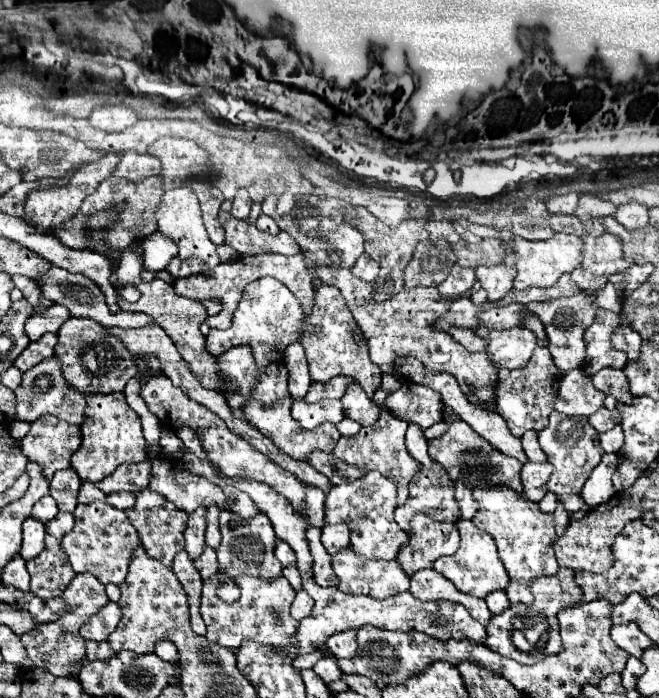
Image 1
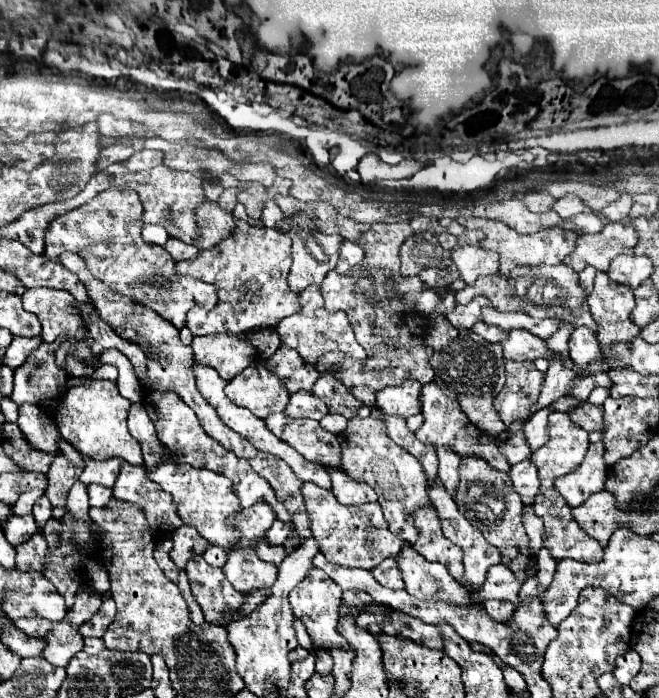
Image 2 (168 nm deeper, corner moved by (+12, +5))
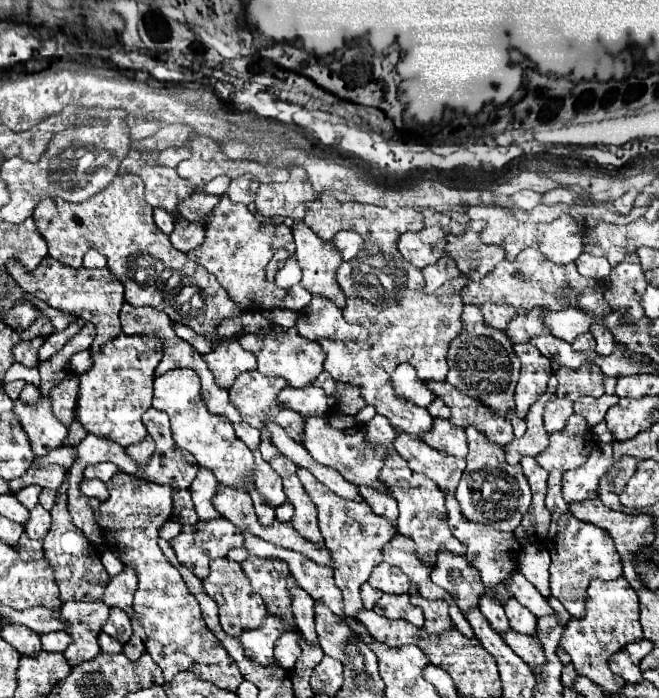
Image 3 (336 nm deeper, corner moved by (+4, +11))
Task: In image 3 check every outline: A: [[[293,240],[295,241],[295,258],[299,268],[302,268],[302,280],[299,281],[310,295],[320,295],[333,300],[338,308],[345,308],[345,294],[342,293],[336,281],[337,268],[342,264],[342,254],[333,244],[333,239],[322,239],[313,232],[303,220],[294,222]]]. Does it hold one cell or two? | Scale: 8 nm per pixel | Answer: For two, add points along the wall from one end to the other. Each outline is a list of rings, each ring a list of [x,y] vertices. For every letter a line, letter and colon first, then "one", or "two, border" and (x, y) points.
A: one

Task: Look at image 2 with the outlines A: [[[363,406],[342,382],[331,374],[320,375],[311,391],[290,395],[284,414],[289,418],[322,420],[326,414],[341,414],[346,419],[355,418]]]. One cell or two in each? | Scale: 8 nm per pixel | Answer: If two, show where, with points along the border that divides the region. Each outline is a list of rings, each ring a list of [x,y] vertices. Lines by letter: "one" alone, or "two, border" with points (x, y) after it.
A: two, border (310, 393), (313, 393), (326, 406), (329, 412)

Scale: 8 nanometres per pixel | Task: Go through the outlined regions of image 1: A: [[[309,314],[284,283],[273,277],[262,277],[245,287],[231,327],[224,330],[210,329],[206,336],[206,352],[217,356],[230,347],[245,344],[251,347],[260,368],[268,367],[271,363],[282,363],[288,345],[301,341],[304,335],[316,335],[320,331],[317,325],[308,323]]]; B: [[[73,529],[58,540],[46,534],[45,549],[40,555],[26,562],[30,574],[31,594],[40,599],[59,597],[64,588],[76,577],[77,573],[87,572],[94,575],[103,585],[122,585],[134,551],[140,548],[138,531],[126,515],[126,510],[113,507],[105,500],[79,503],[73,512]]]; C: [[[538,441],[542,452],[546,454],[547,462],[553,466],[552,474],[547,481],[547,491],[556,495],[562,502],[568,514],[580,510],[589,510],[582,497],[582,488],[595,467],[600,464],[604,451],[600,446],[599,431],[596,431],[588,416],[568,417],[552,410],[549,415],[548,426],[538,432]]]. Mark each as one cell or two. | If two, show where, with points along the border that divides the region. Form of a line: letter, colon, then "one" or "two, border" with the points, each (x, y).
A: one
B: two, border (61, 540), (61, 550), (76, 573)
C: one

